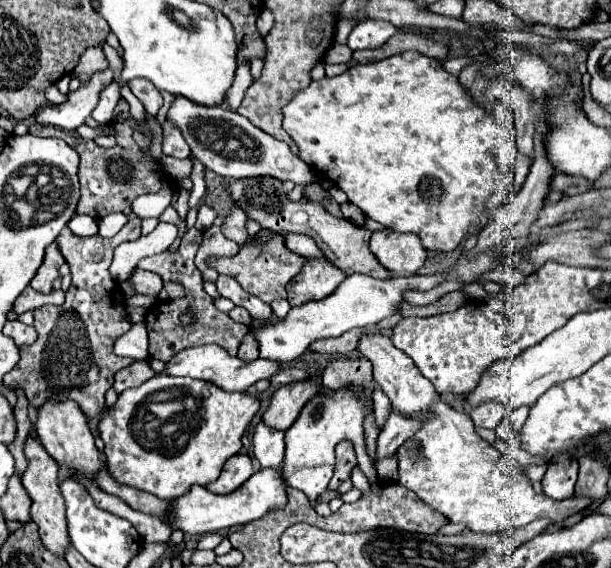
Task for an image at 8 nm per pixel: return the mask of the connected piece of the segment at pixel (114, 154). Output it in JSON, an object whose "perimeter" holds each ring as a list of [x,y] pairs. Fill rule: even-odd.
{"perimeter":[[[146,113],[146,125],[150,129],[150,133],[146,133],[142,129],[142,125],[130,117],[126,121],[126,127],[116,127],[114,129],[114,137],[116,137],[116,147],[112,149],[102,149],[102,147],[96,147],[92,141],[86,141],[82,139],[76,131],[66,131],[66,129],[58,129],[58,127],[42,127],[42,125],[36,125],[36,127],[30,127],[30,133],[32,135],[40,135],[40,137],[58,137],[58,139],[64,139],[70,147],[74,147],[74,151],[78,151],[80,155],[80,189],[82,189],[82,197],[80,197],[80,203],[78,203],[78,213],[82,215],[90,215],[94,219],[102,219],[110,213],[116,213],[116,211],[126,211],[130,207],[130,203],[138,197],[138,195],[144,195],[144,193],[154,193],[154,191],[160,191],[164,187],[170,187],[174,191],[178,191],[178,183],[172,181],[164,169],[162,169],[162,127],[158,125],[156,117],[150,117]],[[134,129],[138,129],[148,141],[150,141],[150,149],[148,153],[144,153],[138,143],[134,141]]]}

